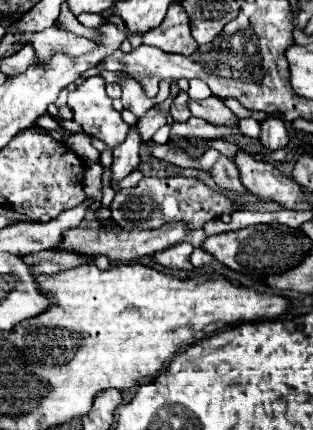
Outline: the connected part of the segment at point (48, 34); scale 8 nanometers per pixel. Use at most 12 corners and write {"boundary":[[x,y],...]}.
{"boundary":[[56,26],[22,34],[42,62],[52,52],[70,56],[94,50],[88,38]]}

